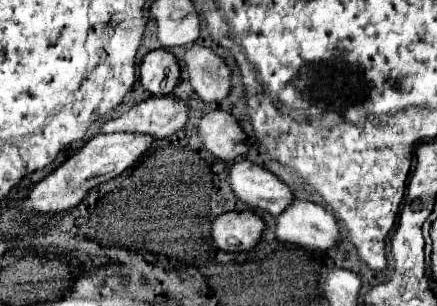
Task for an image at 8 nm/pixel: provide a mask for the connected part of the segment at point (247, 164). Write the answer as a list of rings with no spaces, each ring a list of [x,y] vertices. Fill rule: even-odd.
[[[242,160],[232,166],[230,186],[234,194],[250,208],[260,208],[274,216],[284,212],[288,202],[294,202],[294,192],[288,184],[250,160]]]

